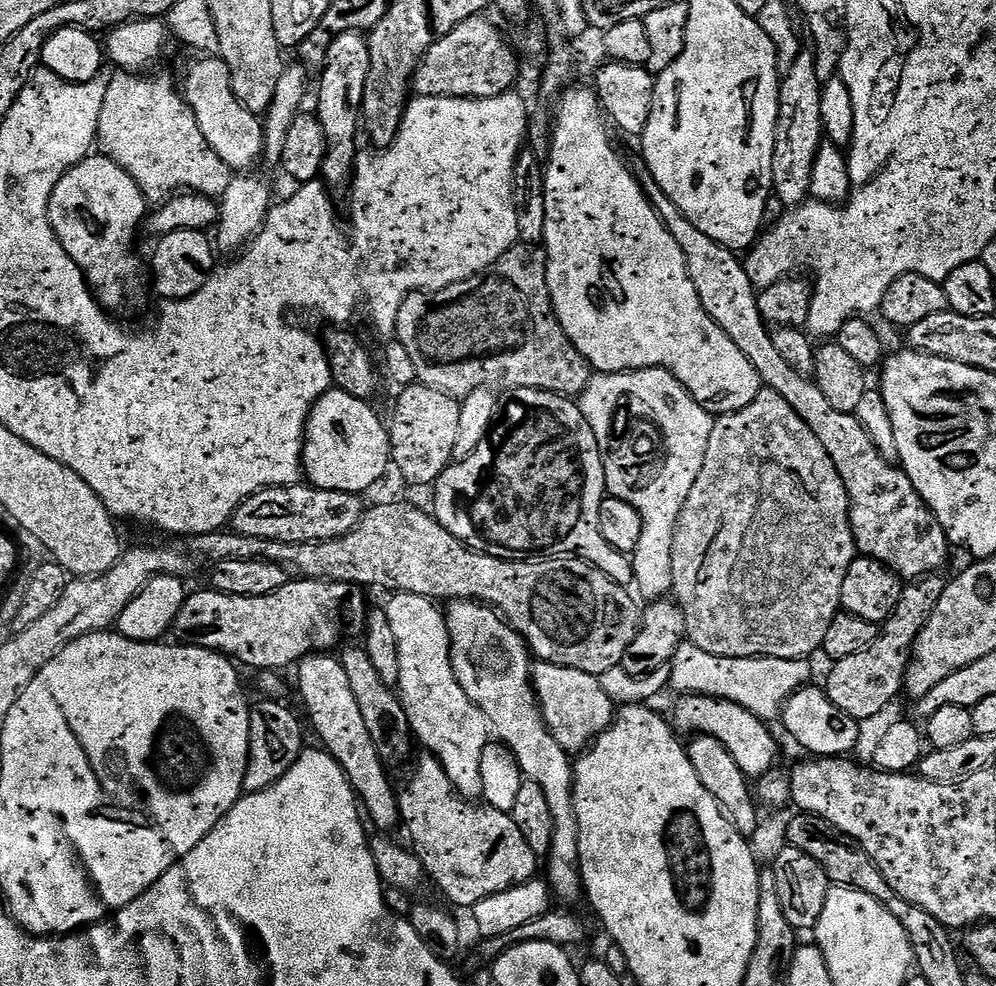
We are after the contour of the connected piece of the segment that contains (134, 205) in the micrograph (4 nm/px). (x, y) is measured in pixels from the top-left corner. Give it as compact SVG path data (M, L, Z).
M92 154L74 165L61 178L50 198L48 217L70 258L84 272L94 295L105 310L120 314L127 304L136 304L143 294L140 260L132 249L136 227L146 220L146 197L142 190L107 156Z

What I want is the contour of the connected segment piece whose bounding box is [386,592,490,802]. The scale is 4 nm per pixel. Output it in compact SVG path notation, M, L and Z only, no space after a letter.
M397 592L386 605L388 621L394 629L394 639L398 642L398 670L400 683L398 695L406 710L406 718L412 723L412 734L417 741L425 744L427 751L437 757L443 765L452 785L466 800L479 801L483 797L482 752L490 741L490 725L482 710L462 690L452 665L452 642L448 633L448 617L441 605L431 596Z

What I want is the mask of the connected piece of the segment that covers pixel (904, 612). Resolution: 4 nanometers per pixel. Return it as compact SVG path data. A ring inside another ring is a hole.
M933 574L905 583L902 598L898 598L898 606L894 606L894 615L884 621L879 638L866 650L850 654L831 665L826 691L830 702L834 702L838 710L846 710L846 714L854 719L867 722L874 719L896 695L901 695L904 675L912 660L912 647L916 644L918 634L922 634L930 614L934 614L938 598L942 598L946 583L945 577L942 577L943 575Z

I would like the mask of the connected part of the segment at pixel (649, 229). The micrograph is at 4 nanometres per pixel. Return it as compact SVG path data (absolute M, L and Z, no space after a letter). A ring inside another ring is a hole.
M572 86L559 97L554 111L554 127L552 130L552 149L546 154L546 167L544 169L544 181L546 182L546 230L542 247L548 255L548 269L546 270L546 282L550 286L550 298L556 311L556 320L566 330L566 338L574 342L578 354L588 360L589 366L600 374L609 372L627 372L638 368L664 368L688 393L696 399L705 410L713 414L727 414L737 412L750 402L758 398L762 391L760 375L754 366L750 366L750 358L734 346L732 339L720 329L718 325L706 314L702 302L698 298L698 290L694 290L694 282L690 282L690 274L686 270L686 258L682 254L682 246L674 242L670 230L662 222L662 218L654 210L654 206L646 198L642 186L632 173L629 161L620 157L618 149L612 145L612 136L608 133L609 121L606 119L603 108L600 107L600 99L596 97L591 87L576 88Z

